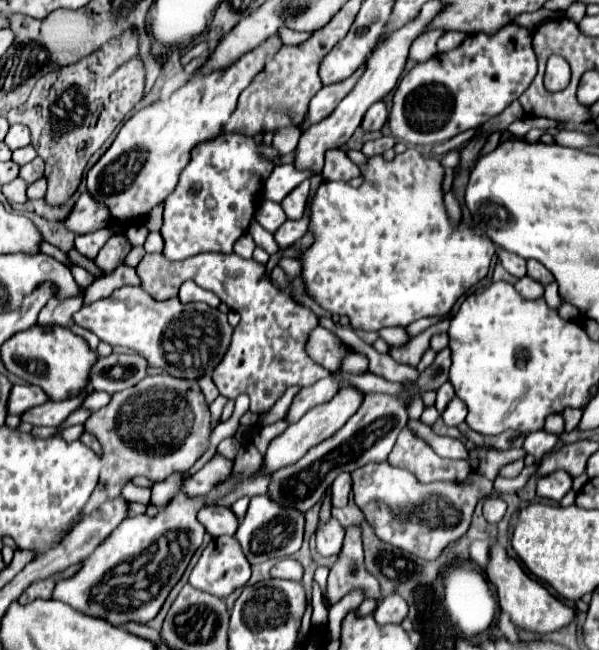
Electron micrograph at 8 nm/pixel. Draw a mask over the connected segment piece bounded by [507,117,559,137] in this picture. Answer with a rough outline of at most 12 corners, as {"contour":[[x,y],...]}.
{"contour":[[528,117],[512,123],[507,131],[523,137],[531,129],[556,129],[557,120]]}

